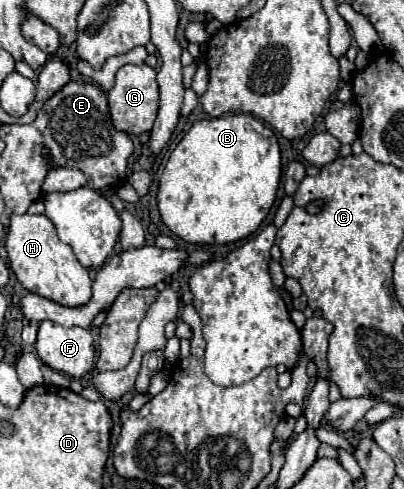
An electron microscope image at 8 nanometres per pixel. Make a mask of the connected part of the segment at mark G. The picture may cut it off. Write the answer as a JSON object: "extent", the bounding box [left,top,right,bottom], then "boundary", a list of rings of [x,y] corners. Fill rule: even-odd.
{"extent":[107,64,159,136],"boundary":[[[127,64],[127,66],[119,68],[119,72],[115,76],[115,86],[107,94],[111,120],[117,130],[139,136],[153,128],[153,122],[155,122],[155,116],[159,110],[159,86],[157,86],[155,74],[157,72],[153,68],[149,68],[147,64],[141,64],[141,66]]]}

